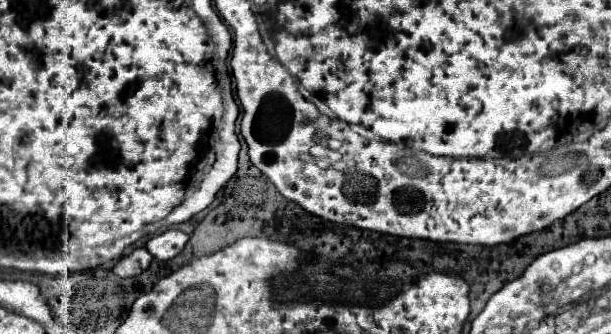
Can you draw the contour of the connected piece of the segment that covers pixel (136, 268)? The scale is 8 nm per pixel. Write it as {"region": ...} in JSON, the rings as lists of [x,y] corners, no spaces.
{"region":[[[141,247],[141,249],[131,251],[129,255],[121,257],[111,271],[117,277],[137,277],[139,273],[143,273],[149,267],[151,259],[153,259],[153,255],[145,247]]]}

